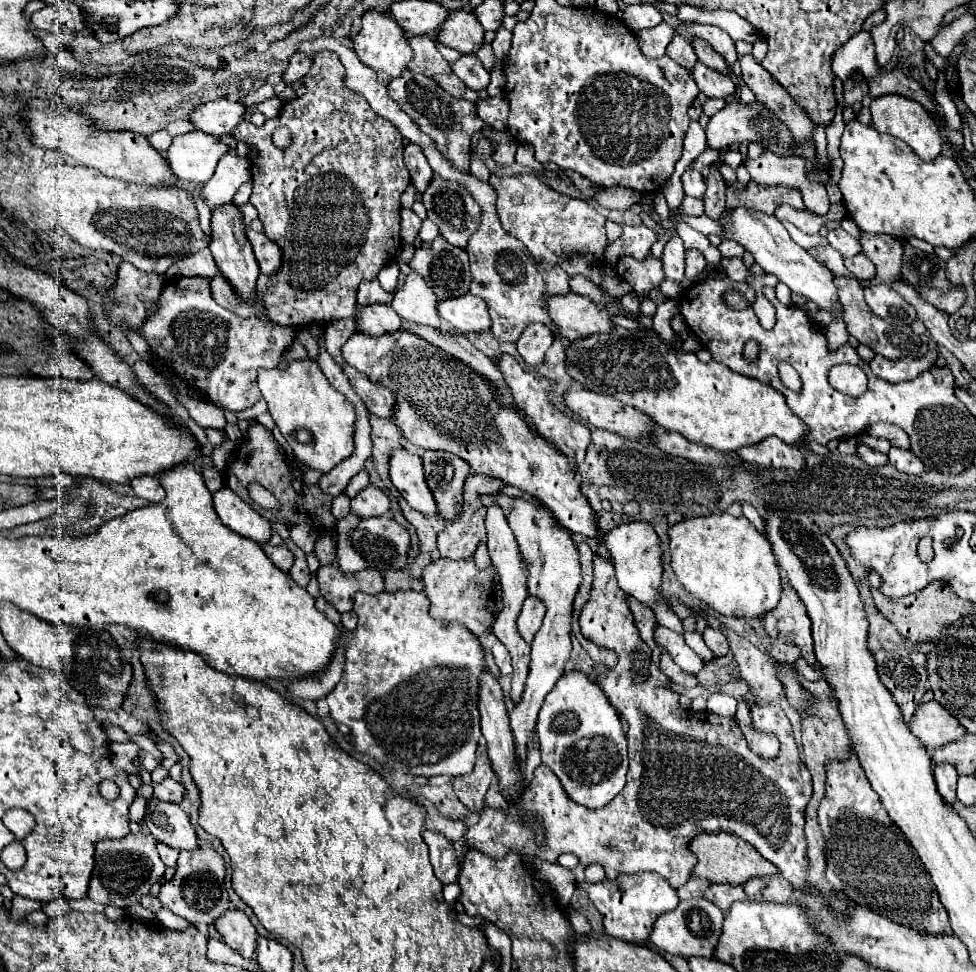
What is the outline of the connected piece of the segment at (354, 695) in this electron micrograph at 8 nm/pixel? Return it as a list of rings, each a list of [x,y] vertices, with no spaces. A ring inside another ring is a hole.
[[[416,590],[394,592],[394,594],[380,592],[376,596],[358,592],[356,598],[354,598],[354,612],[358,614],[358,628],[350,634],[350,638],[346,642],[346,666],[344,666],[342,680],[326,696],[326,702],[330,706],[332,720],[338,722],[338,724],[346,724],[350,728],[350,744],[356,748],[356,752],[366,754],[368,758],[372,758],[374,762],[378,762],[380,766],[384,766],[384,768],[388,768],[392,772],[398,772],[400,770],[400,772],[406,772],[406,774],[412,774],[412,776],[426,776],[426,778],[440,776],[440,774],[446,774],[446,776],[462,776],[462,774],[468,774],[474,768],[474,758],[476,758],[474,754],[476,754],[478,740],[482,736],[480,734],[480,714],[478,714],[478,704],[476,704],[476,678],[480,676],[480,670],[484,668],[484,654],[482,654],[482,648],[480,648],[478,638],[474,634],[468,634],[468,630],[464,630],[460,624],[432,620],[428,616],[428,598],[424,596],[424,592],[416,592]],[[418,676],[428,676],[430,682],[432,682],[432,690],[428,690],[428,686],[422,684],[416,690],[416,694],[410,692],[410,696],[406,694],[406,698],[404,698],[404,692],[400,690],[400,686],[416,680]]]

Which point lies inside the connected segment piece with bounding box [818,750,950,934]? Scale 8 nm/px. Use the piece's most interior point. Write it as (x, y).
(867, 860)

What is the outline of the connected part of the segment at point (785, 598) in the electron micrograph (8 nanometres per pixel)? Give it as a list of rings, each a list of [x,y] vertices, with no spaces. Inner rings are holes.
[[[788,582],[782,584],[782,598],[778,606],[762,616],[762,626],[770,638],[784,644],[796,644],[802,650],[802,656],[810,664],[814,662],[812,630],[810,630],[808,614],[796,590],[792,590]]]

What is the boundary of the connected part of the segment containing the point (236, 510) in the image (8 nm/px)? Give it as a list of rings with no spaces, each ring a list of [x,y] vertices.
[[[228,486],[214,492],[214,508],[224,526],[242,534],[258,544],[268,542],[272,530],[270,522],[260,516],[250,504],[246,504],[238,494],[234,494]]]

